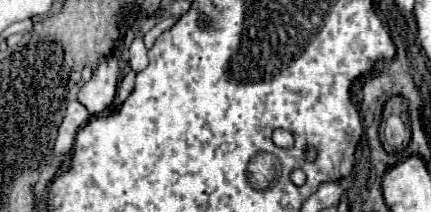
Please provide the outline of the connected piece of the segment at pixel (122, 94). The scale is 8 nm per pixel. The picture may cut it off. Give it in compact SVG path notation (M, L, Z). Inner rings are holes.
M131 70L123 80L121 80L121 86L118 88L118 99L121 103L125 101L125 98L133 92L133 86L135 86L135 72Z

